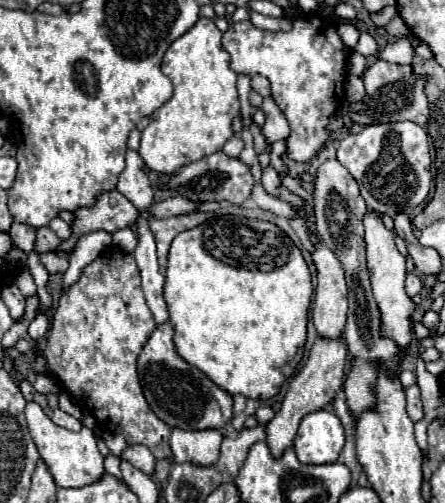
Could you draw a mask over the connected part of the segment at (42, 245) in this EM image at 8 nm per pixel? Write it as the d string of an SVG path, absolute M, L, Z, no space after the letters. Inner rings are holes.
M43 227L37 231L37 239L35 239L35 253L49 253L49 251L55 251L57 245L59 245L59 237L49 229L49 227Z

